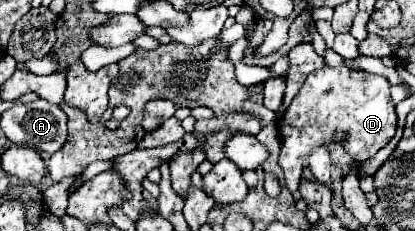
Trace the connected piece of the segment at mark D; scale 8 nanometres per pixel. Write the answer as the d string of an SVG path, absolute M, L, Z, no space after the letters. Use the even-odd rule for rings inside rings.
M321 67L313 71L287 111L277 119L277 133L281 143L279 165L283 169L286 186L289 191L299 189L303 169L315 169L319 183L329 181L331 173L331 153L327 143L339 143L347 149L353 159L367 161L369 157L357 155L375 155L385 147L397 129L397 115L389 95L389 81L383 75L373 75L367 71L353 71L347 67ZM337 133L345 133L345 139L337 141Z

